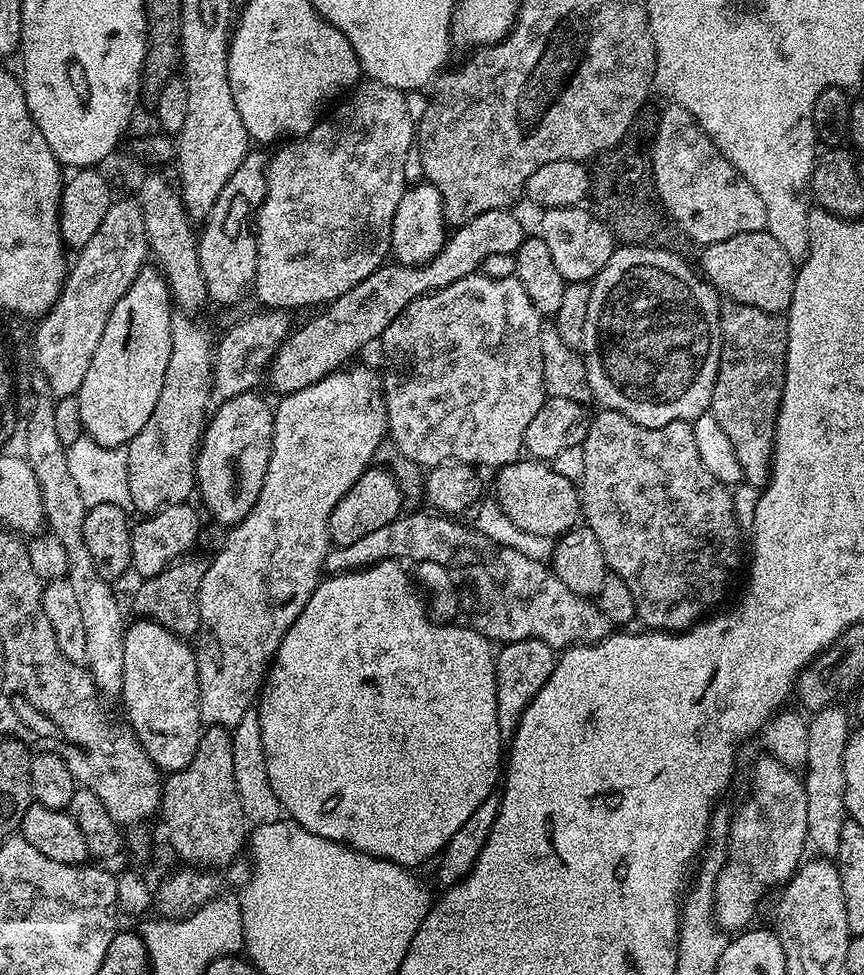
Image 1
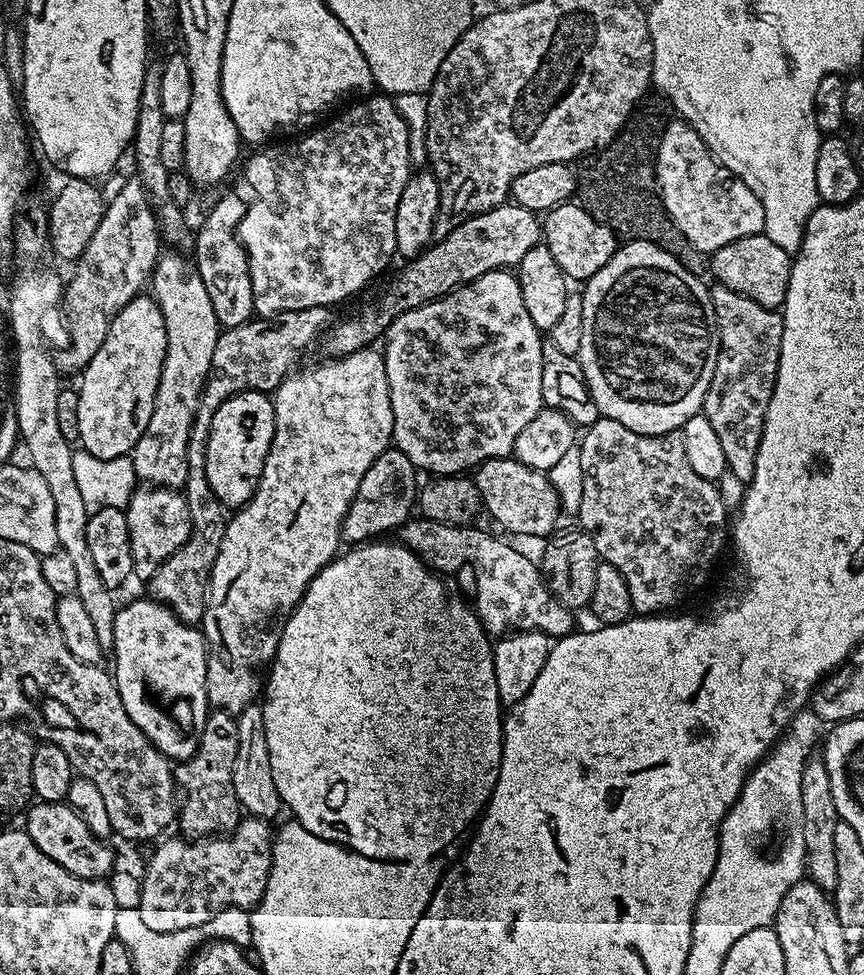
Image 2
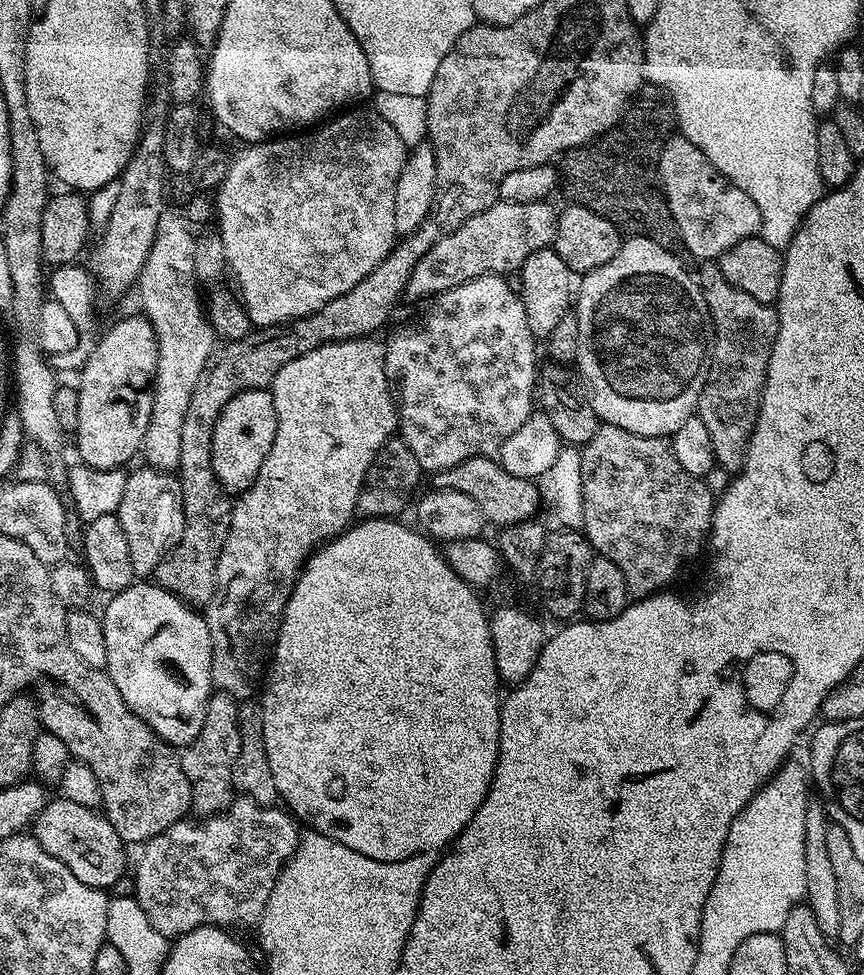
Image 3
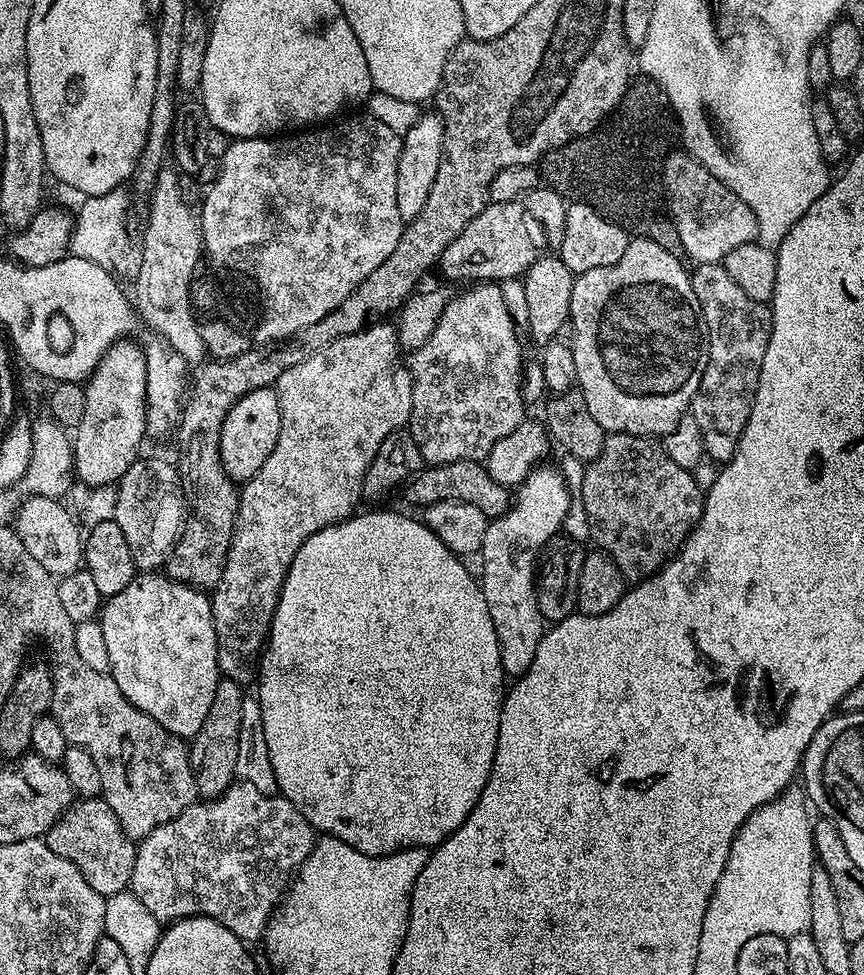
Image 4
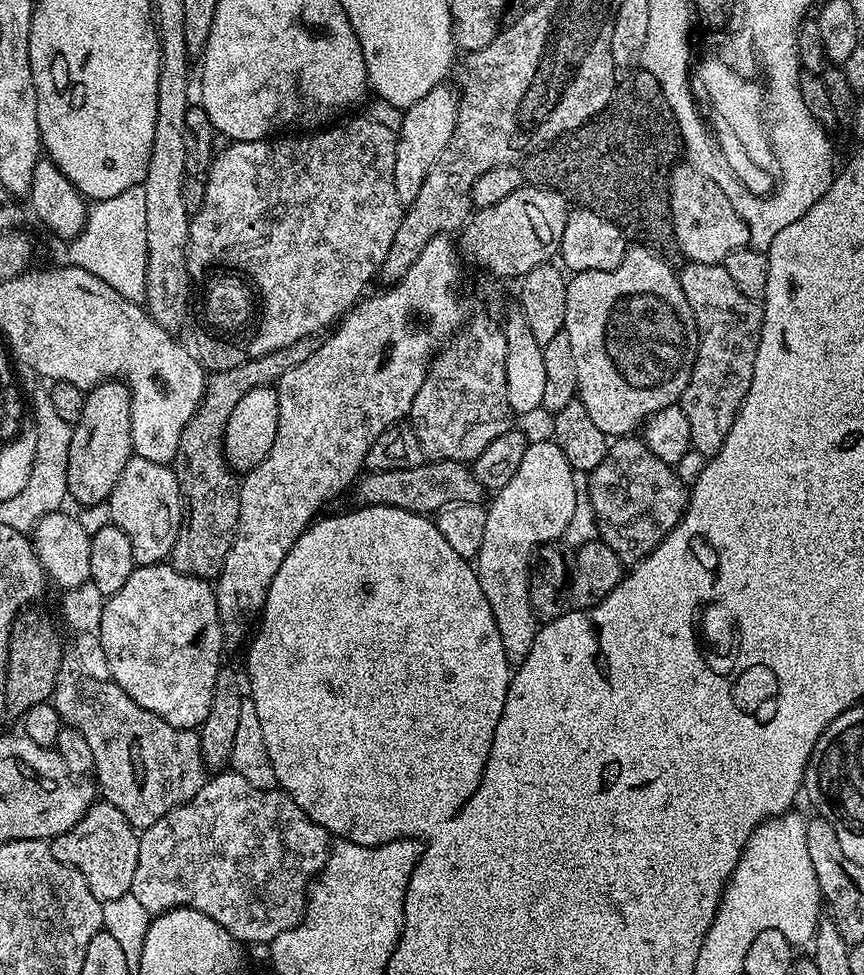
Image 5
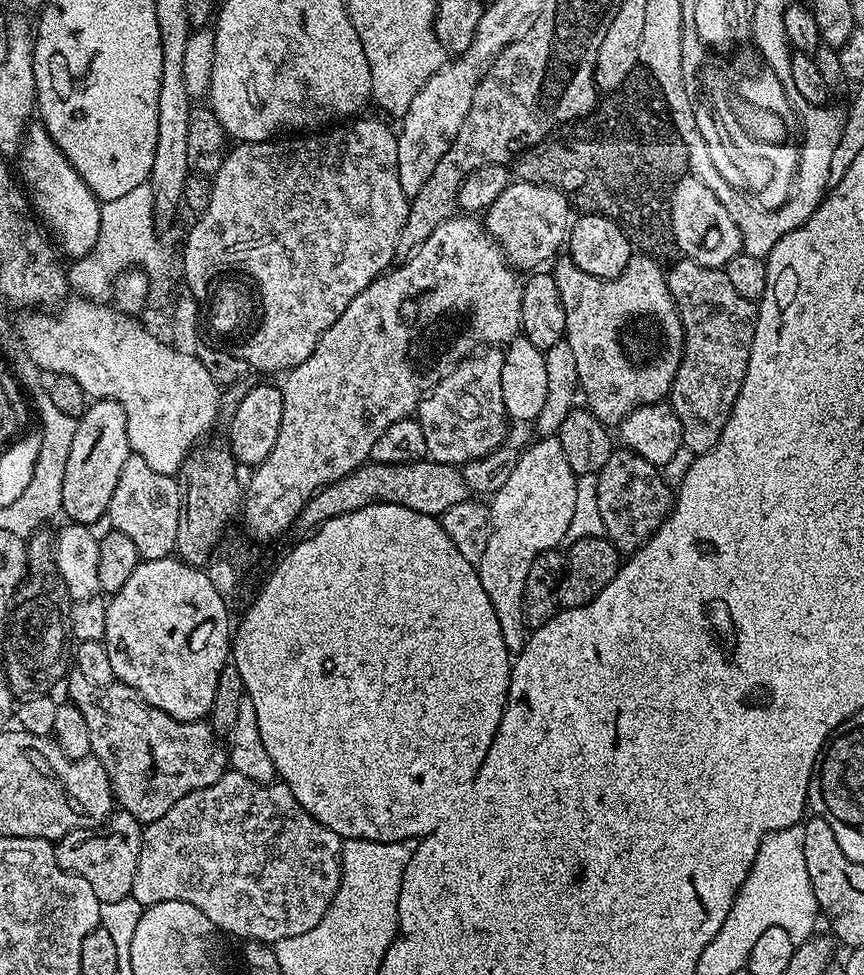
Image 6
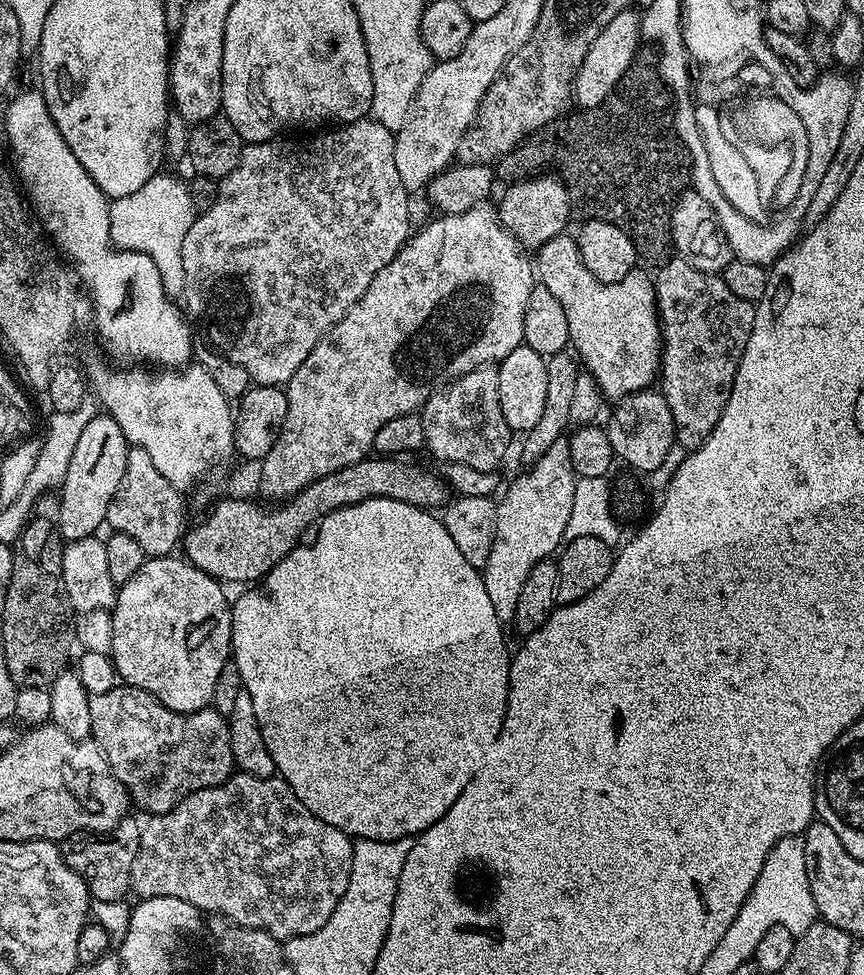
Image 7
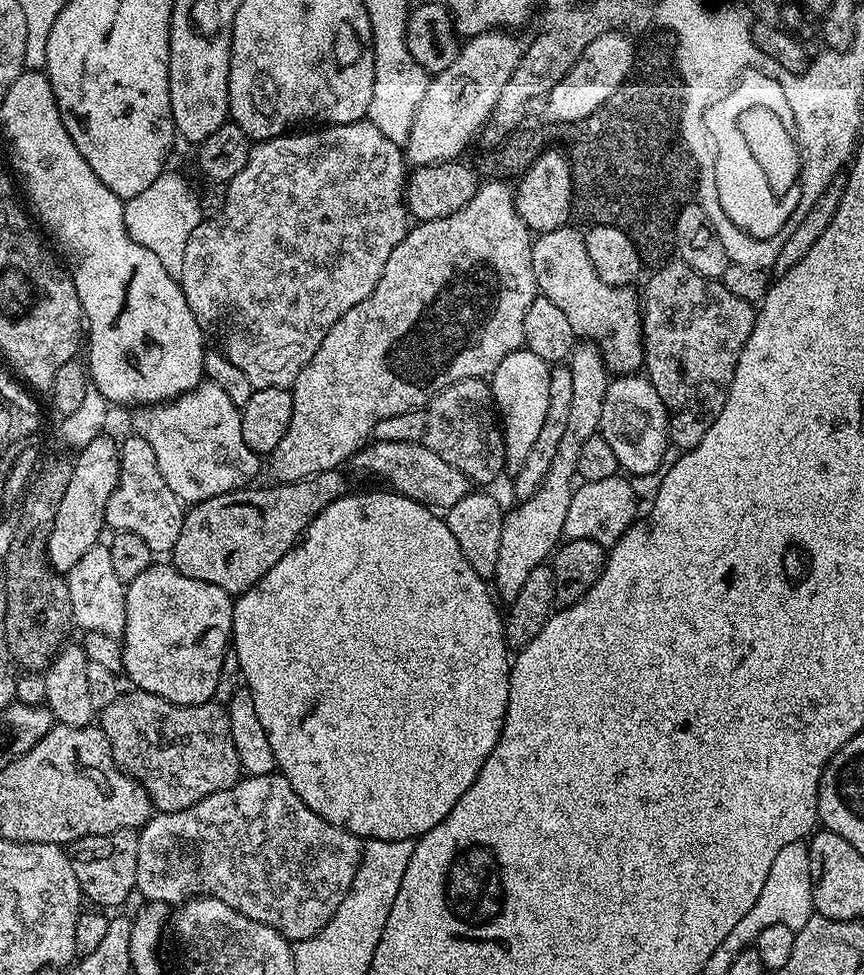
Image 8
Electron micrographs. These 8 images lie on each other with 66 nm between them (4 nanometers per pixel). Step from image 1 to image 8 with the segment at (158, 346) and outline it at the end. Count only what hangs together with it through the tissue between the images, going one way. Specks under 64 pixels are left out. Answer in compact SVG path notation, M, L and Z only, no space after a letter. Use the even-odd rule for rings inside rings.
M108 434L94 438L89 445L81 447L75 454L76 464L71 465L70 486L62 494L62 506L58 506L58 518L54 518L54 530L50 530L48 560L54 571L61 574L69 572L96 544L98 532L105 525L106 502L118 486L120 473L120 444L112 441Z

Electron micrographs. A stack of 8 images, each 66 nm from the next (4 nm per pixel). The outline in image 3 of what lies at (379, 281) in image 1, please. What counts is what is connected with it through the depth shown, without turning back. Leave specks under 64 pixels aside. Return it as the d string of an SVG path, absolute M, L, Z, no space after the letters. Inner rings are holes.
M543 200L497 202L482 214L474 214L474 218L462 222L462 226L446 234L446 238L438 238L438 242L434 242L434 246L422 254L422 262L414 266L404 296L427 301L479 276L515 273L526 262L526 258L534 254L534 250L547 248L555 241L558 212L550 205Z

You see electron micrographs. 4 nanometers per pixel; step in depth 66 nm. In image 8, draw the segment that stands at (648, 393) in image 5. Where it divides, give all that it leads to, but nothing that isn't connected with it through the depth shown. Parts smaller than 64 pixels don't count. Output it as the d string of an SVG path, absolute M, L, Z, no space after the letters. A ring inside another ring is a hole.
M572 227L539 233L532 241L532 269L539 295L550 298L566 314L577 337L600 349L609 373L639 373L644 363L641 297L635 287L610 286L598 278L584 249L584 232Z

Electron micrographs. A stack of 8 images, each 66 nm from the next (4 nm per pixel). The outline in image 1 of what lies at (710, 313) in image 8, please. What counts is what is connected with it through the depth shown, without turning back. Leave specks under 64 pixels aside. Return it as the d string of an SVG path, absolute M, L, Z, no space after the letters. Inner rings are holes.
M725 299L721 303L720 361L712 391L710 411L714 418L718 418L718 426L722 426L726 438L730 438L730 446L734 446L734 454L738 454L738 466L742 466L744 475L743 483L756 488L755 490L765 488L768 485L768 479L772 476L772 447L784 389L787 349L788 325L783 315L758 310L737 300Z

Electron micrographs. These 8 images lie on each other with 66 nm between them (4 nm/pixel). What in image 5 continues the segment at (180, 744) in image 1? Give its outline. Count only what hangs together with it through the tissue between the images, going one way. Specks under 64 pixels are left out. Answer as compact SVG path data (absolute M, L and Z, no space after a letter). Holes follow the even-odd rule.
M168 562L141 564L126 578L118 594L105 599L98 635L110 662L112 683L126 690L138 706L170 722L170 726L199 729L206 714L210 714L214 682L222 667L220 655L226 652L216 589L209 581L182 574Z

